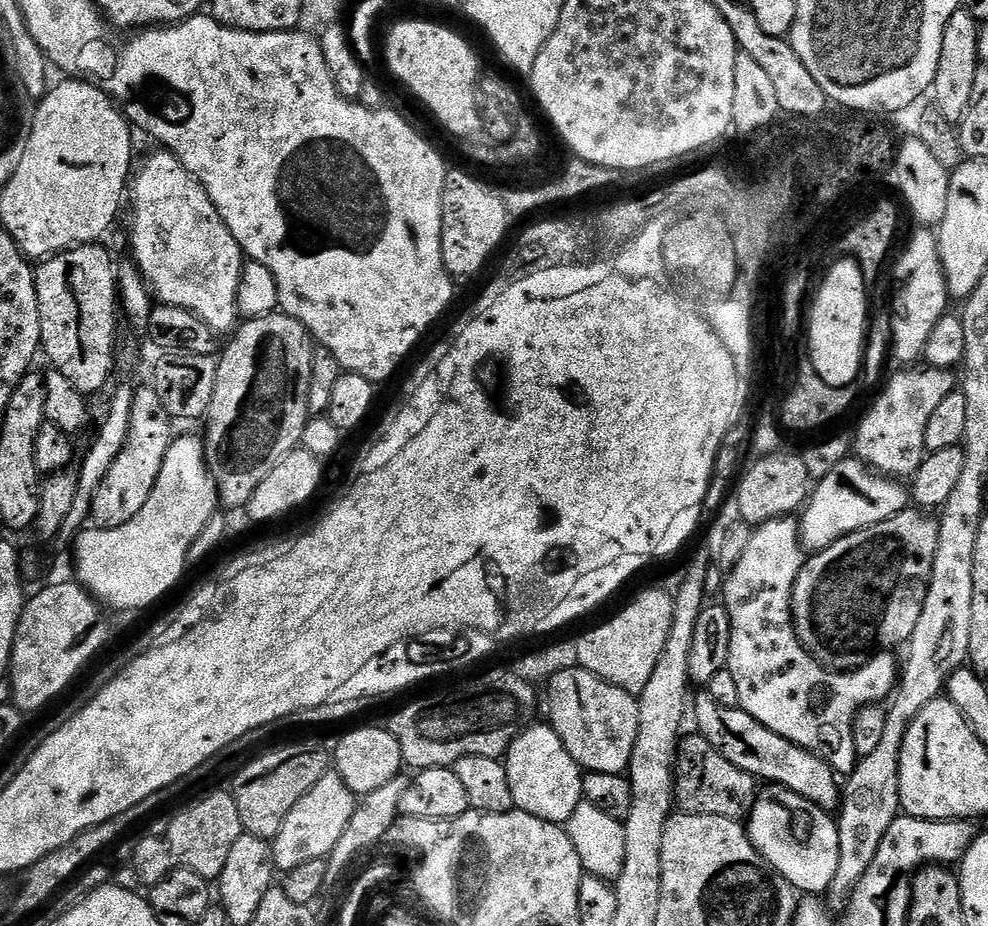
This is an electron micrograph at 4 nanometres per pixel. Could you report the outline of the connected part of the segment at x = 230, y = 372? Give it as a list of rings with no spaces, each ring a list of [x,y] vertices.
[[[283,314],[261,316],[258,320],[245,319],[231,333],[230,339],[232,341],[225,348],[223,345],[218,356],[218,382],[208,407],[202,439],[204,461],[216,484],[219,503],[223,507],[225,504],[228,508],[243,509],[250,502],[254,490],[258,490],[262,478],[266,478],[266,474],[270,474],[270,470],[274,470],[274,466],[278,466],[286,454],[300,447],[302,430],[310,419],[308,391],[314,341],[302,322]]]

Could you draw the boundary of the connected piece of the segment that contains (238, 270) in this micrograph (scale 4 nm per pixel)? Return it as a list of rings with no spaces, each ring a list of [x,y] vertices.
[[[159,151],[150,153],[141,164],[139,161],[130,180],[132,217],[128,220],[128,240],[132,243],[131,259],[159,303],[190,310],[190,314],[206,322],[212,332],[231,333],[241,319],[236,299],[246,257],[240,251],[234,234],[230,234],[226,222],[222,222],[214,202],[210,202],[200,181],[185,170],[172,152]]]

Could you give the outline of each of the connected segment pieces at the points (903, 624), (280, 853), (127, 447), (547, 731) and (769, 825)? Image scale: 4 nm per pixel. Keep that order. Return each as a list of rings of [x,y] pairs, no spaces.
[[[905,510],[894,514],[886,522],[878,522],[874,526],[866,526],[862,530],[852,532],[849,536],[838,538],[826,550],[809,555],[804,561],[802,570],[794,582],[792,591],[792,627],[796,630],[796,636],[802,642],[804,649],[820,663],[823,668],[829,672],[852,672],[856,668],[861,668],[863,664],[868,663],[873,656],[885,651],[896,650],[896,647],[907,645],[908,640],[914,634],[914,626],[918,626],[918,618],[922,614],[922,606],[926,602],[928,593],[928,583],[930,574],[934,566],[934,550],[938,550],[938,534],[940,533],[939,519],[930,517],[920,510]]]
[[[335,770],[329,771],[305,794],[286,814],[286,822],[282,822],[282,830],[278,830],[275,840],[271,841],[272,861],[281,873],[294,870],[294,866],[302,866],[305,862],[314,862],[327,858],[345,833],[357,808],[358,797],[352,793],[350,786],[342,782]]]
[[[137,387],[132,393],[132,406],[128,410],[128,436],[114,462],[100,479],[100,485],[94,494],[90,520],[95,527],[117,528],[128,524],[130,518],[134,518],[134,514],[138,514],[142,506],[146,506],[146,498],[150,498],[154,482],[158,482],[166,450],[174,439],[172,427],[174,421],[166,414],[166,406],[162,406],[162,398],[158,398],[155,388]]]
[[[536,722],[525,728],[520,733],[520,737],[508,747],[504,765],[506,774],[510,778],[510,794],[514,794],[514,802],[519,811],[534,814],[534,818],[542,818],[551,824],[567,825],[570,814],[578,810],[578,806],[584,799],[582,790],[584,778],[581,768],[576,765],[574,758],[570,758],[566,746],[562,746],[562,738],[558,738],[551,724]]]
[[[768,786],[757,795],[755,804],[752,805],[751,812],[746,817],[746,827],[748,837],[752,840],[752,845],[759,850],[762,858],[786,882],[790,882],[792,887],[800,894],[820,894],[827,893],[834,882],[834,874],[838,874],[838,830],[836,820],[829,813],[820,808],[814,808],[809,800],[794,794],[789,788],[779,786]]]

